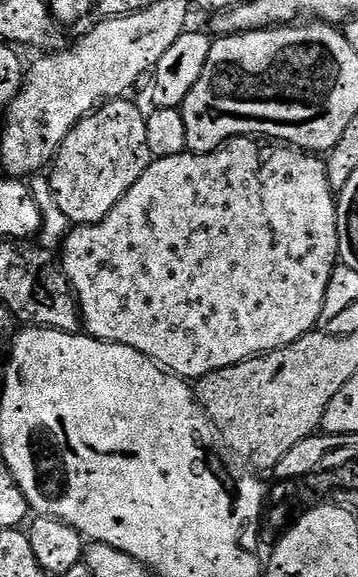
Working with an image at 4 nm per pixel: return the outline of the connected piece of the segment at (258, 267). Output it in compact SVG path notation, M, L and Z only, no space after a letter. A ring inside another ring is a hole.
M233 138L225 146L211 154L178 154L168 158L156 158L145 168L141 180L117 200L113 212L105 220L88 226L68 229L61 247L61 265L67 283L75 292L79 303L81 326L97 340L113 344L125 344L147 358L153 359L164 370L184 380L198 380L209 372L229 368L238 362L268 354L270 350L285 348L293 340L310 334L316 329L325 304L325 292L329 288L329 276L333 276L339 262L339 233L337 232L336 191L331 189L327 164L322 157L294 148L262 150L258 141L251 138Z

